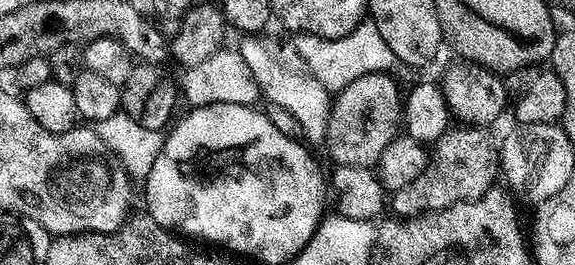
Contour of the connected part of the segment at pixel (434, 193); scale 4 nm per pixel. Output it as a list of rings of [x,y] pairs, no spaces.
[[[459,126],[459,131],[450,129],[446,134],[439,137],[433,144],[430,163],[416,177],[412,194],[416,198],[422,199],[423,207],[414,203],[409,211],[410,215],[423,214],[424,208],[437,209],[439,207],[450,207],[453,203],[459,203],[465,199],[478,199],[484,192],[491,190],[495,186],[496,179],[496,155],[486,144],[486,139],[480,132],[474,131],[473,126]]]

